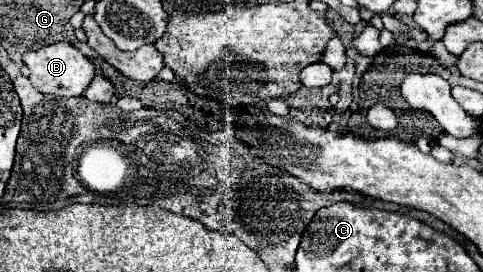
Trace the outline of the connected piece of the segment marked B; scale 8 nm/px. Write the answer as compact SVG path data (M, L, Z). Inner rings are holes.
M66 41L46 45L38 51L28 51L28 53L24 53L22 61L30 69L30 83L34 85L36 91L52 93L52 95L60 95L60 97L82 95L96 75L92 61L78 47L74 47L72 43L66 43Z

